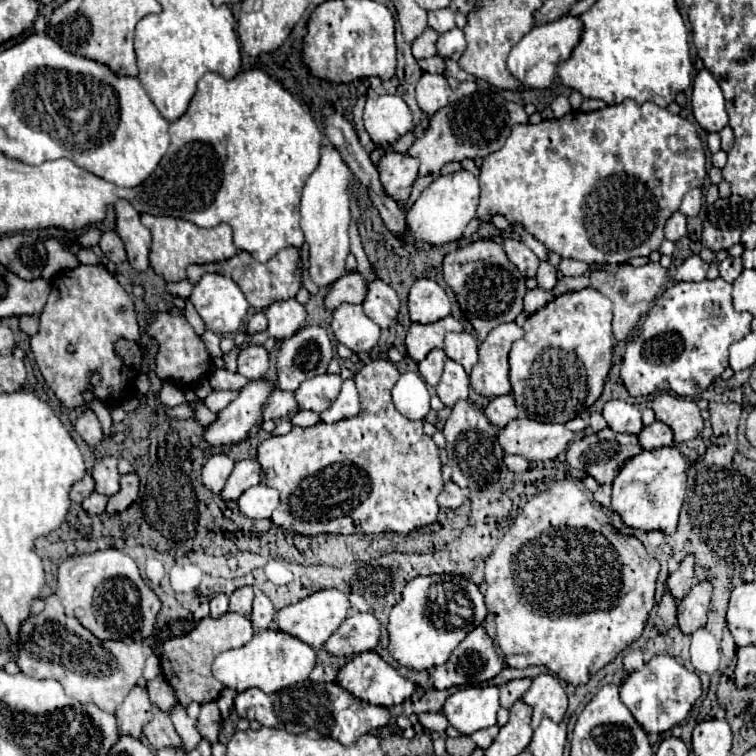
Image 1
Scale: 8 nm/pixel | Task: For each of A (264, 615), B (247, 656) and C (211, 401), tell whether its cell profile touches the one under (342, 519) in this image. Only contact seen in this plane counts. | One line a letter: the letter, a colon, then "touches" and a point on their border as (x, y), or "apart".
A: apart
B: apart
C: apart

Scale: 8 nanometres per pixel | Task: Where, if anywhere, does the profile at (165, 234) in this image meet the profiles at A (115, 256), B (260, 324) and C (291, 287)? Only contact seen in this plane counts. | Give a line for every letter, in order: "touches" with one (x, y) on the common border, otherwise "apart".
A: apart
B: apart
C: touches (209, 263)

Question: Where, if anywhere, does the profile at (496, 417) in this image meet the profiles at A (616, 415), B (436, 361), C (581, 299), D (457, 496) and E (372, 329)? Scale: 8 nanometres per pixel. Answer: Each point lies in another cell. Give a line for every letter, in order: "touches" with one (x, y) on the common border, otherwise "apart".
A: apart
B: apart
C: touches (516, 403)
D: apart
E: apart

